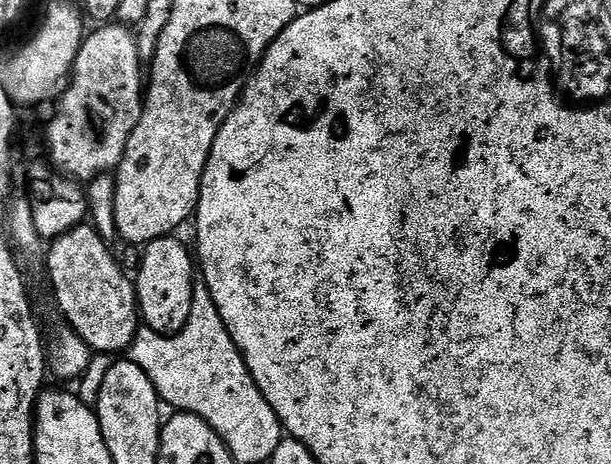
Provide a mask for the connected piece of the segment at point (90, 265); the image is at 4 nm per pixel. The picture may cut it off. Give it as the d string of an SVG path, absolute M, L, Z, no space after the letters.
M83 224L69 230L64 236L53 239L44 254L44 270L50 273L50 282L54 285L54 298L62 309L65 325L70 326L80 335L91 351L99 354L117 354L129 349L140 329L138 313L138 295L133 281L126 279L124 271L118 267L116 259L110 255L111 247L97 234L93 225Z

